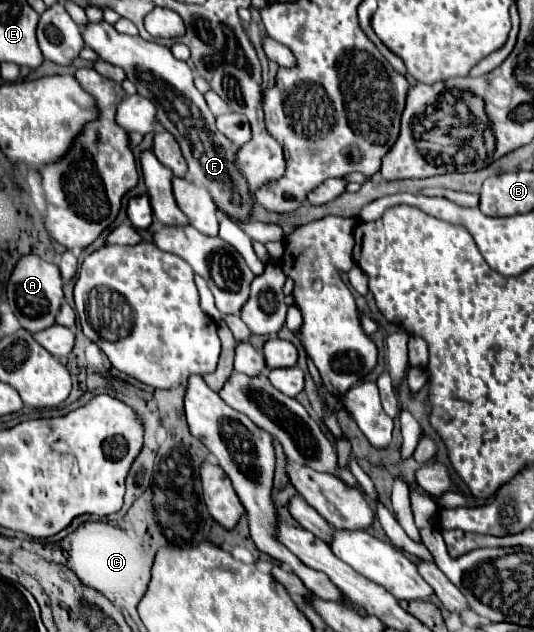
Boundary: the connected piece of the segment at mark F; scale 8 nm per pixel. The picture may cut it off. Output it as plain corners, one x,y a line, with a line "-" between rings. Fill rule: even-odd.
89,23
83,29
83,41
91,47
101,59
119,65
125,69
127,79
137,85
139,95
153,99
157,107
159,123
177,139
181,151
189,165
189,177
193,183
203,185
219,211
223,211
233,221
245,221
253,215
255,197
249,189
245,175
237,165
237,147
215,127
215,115
209,111
205,97
193,85
193,71
185,61
173,57
171,49
159,43
151,43
137,37
121,35
113,25
-
129,61
139,61
129,67

